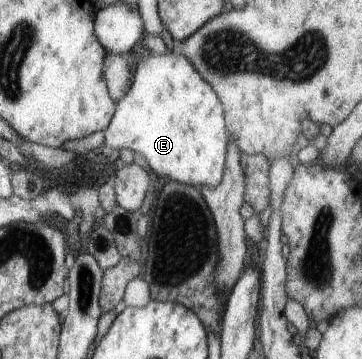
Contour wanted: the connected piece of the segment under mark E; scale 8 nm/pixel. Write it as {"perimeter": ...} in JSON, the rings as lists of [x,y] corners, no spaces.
{"perimeter":[[[177,49],[172,50],[170,53],[165,51],[163,55],[148,53],[148,55],[136,65],[129,91],[115,104],[112,118],[109,120],[103,133],[103,143],[107,145],[107,147],[130,149],[133,153],[139,155],[140,159],[144,159],[157,175],[168,177],[169,180],[188,186],[207,186],[210,188],[214,188],[221,181],[226,145],[229,139],[228,131],[224,124],[224,111],[213,88],[206,81],[203,81],[203,78],[193,69],[193,66],[190,64],[190,61],[187,61],[186,57],[177,53]]]}

